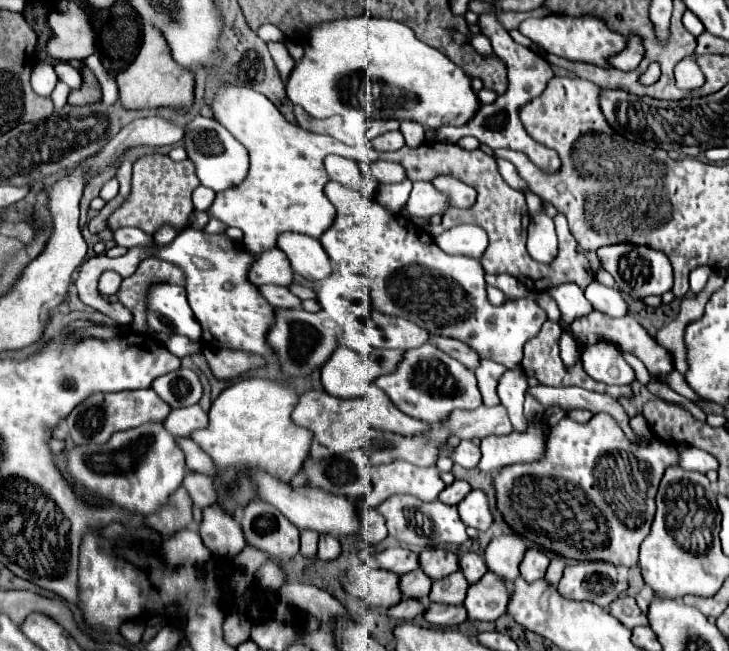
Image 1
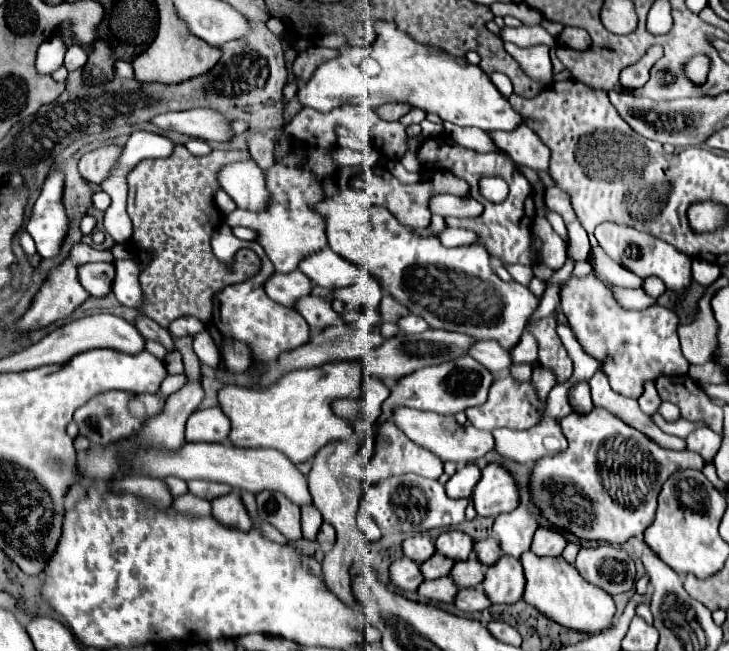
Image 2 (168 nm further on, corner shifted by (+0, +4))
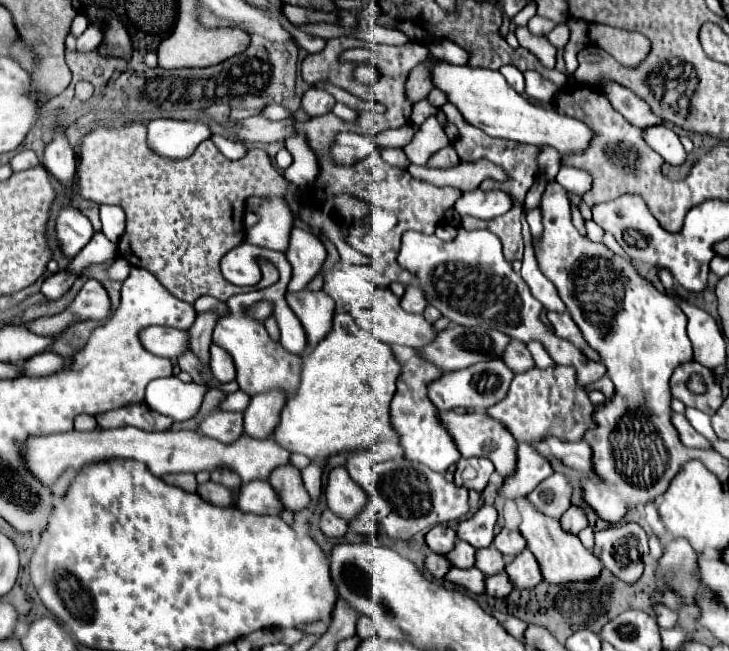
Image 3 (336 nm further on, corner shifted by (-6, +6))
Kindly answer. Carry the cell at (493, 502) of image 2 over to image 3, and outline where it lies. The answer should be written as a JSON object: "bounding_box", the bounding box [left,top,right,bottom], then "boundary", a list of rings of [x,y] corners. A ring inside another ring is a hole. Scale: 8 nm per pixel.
{"bounding_box":[497,443,553,501],"boundary":[[[521,443],[517,447],[515,471],[501,481],[497,493],[503,499],[511,499],[511,501],[515,501],[517,497],[527,497],[549,475],[553,475],[549,461],[543,459],[539,451],[529,443]]]}

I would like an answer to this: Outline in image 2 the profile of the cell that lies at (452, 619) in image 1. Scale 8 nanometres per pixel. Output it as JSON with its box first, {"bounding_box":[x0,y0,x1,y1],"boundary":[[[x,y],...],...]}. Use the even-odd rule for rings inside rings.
{"bounding_box":[455,587,491,613],"boundary":[[[469,587],[469,589],[461,589],[457,593],[457,599],[455,599],[455,607],[459,611],[465,611],[465,613],[475,613],[475,611],[483,611],[487,609],[491,603],[489,603],[489,597],[485,595],[485,591],[481,591],[481,587]]]}

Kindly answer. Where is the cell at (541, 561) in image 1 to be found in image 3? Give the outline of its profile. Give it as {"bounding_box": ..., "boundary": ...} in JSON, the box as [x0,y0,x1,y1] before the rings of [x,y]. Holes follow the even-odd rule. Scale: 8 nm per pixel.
{"bounding_box":[561,507,587,535],"boundary":[[[569,507],[563,515],[561,515],[561,527],[563,531],[571,533],[571,535],[577,535],[585,525],[587,525],[587,519],[585,519],[585,513],[579,509],[579,507]]]}

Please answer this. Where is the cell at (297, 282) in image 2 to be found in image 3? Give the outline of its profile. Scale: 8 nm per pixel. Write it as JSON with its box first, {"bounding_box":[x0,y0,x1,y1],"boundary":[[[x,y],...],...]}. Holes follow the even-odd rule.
{"bounding_box":[285,289,335,349],"boundary":[[[309,289],[287,293],[285,297],[293,313],[303,323],[309,339],[309,349],[313,349],[331,329],[331,317],[335,307],[333,299],[323,291],[309,291]]]}

